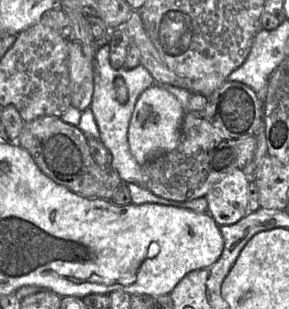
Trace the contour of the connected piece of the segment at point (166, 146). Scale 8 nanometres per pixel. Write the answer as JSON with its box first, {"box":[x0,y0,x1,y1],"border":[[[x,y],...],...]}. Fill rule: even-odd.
{"box":[128,83,186,165],"border":[[[155,83],[141,93],[128,127],[129,148],[139,165],[145,165],[178,146],[185,113],[186,109],[178,99],[162,85]]]}

